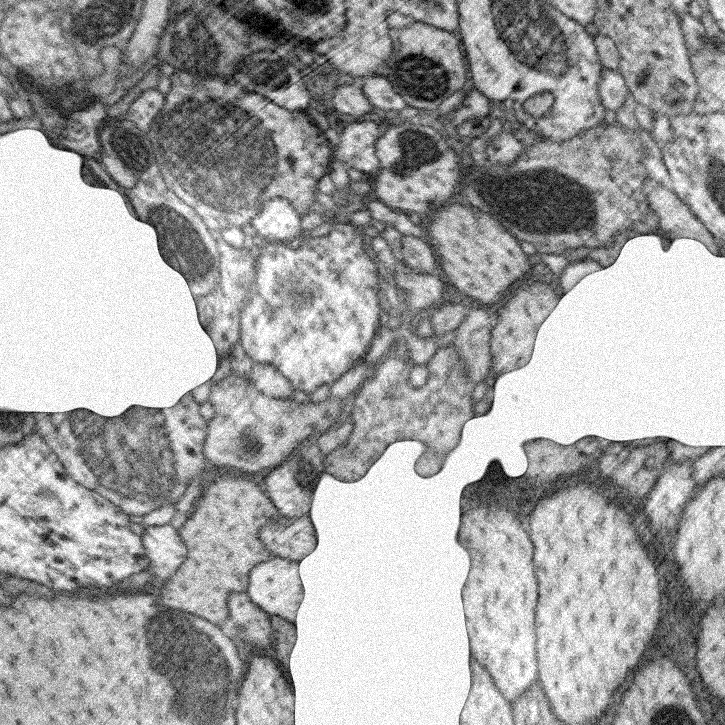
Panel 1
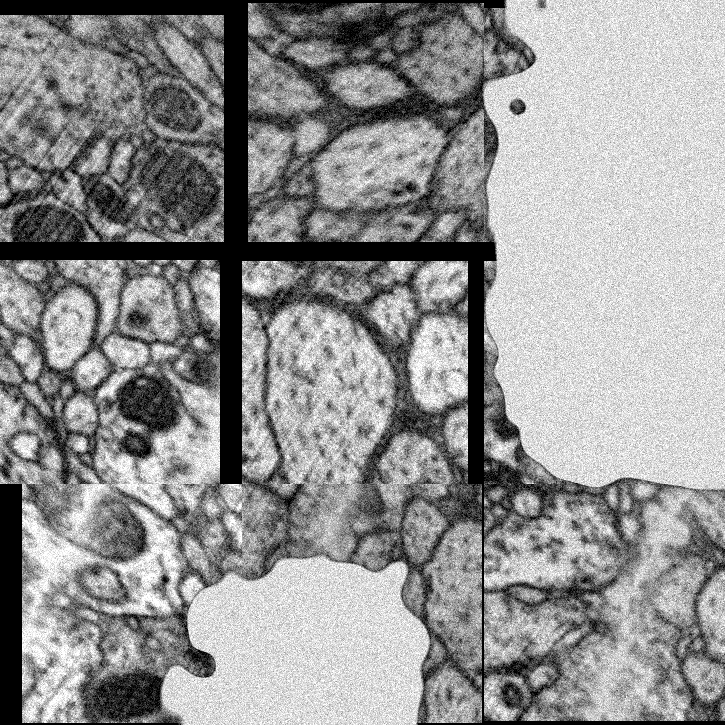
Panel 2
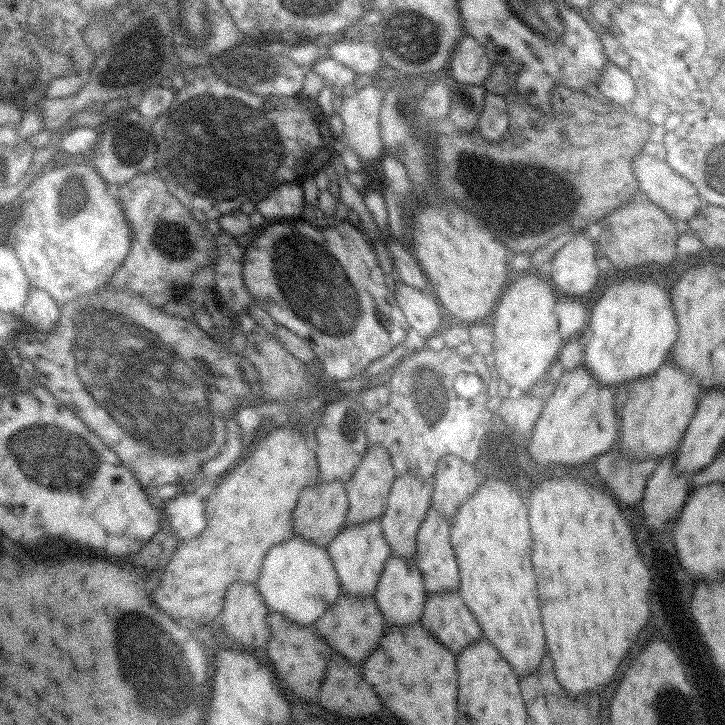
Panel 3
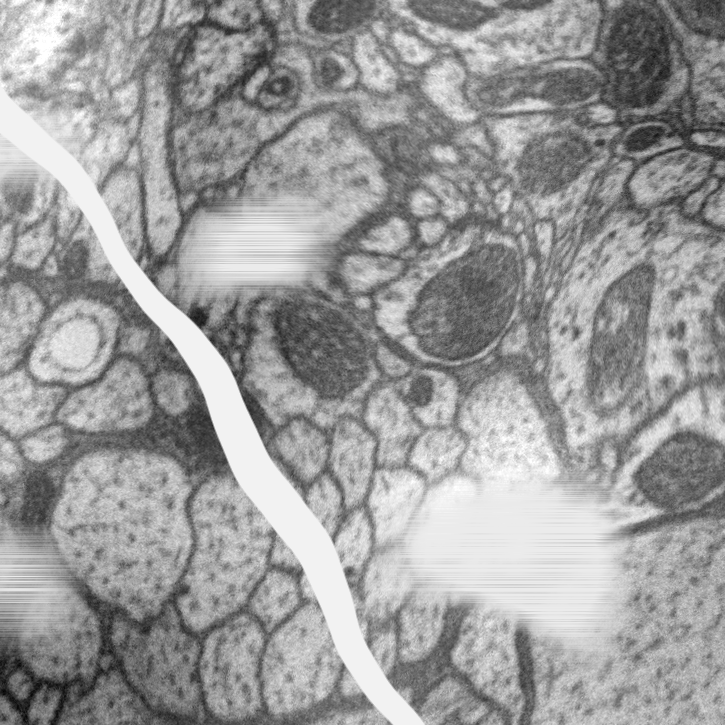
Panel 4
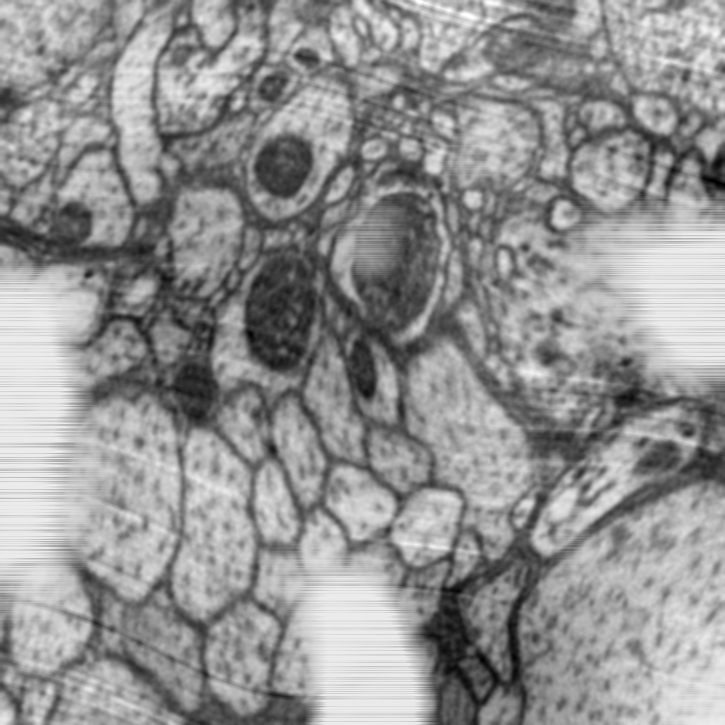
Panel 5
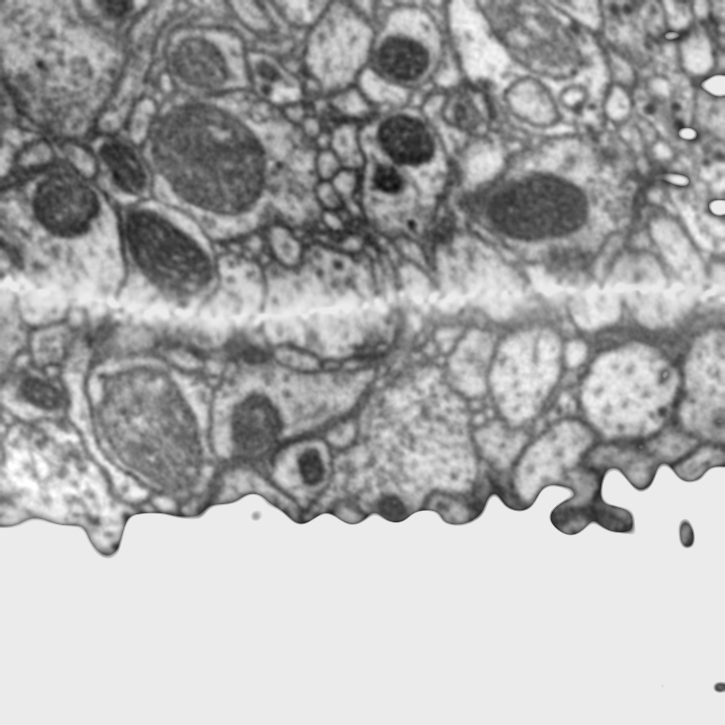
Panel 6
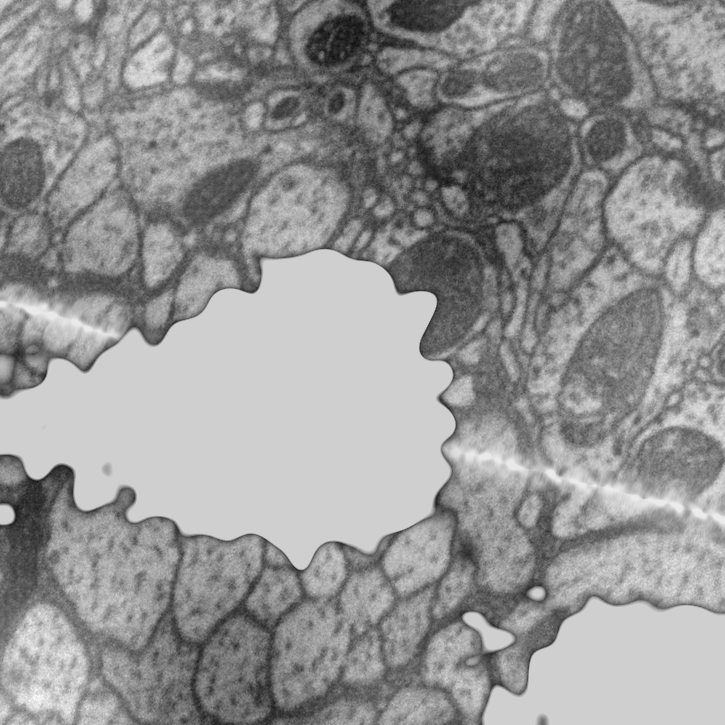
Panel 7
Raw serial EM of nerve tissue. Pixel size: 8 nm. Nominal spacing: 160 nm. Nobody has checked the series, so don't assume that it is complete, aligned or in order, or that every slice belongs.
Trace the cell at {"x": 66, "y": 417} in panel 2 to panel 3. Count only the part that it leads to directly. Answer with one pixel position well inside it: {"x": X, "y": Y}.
{"x": 360, "y": 115}

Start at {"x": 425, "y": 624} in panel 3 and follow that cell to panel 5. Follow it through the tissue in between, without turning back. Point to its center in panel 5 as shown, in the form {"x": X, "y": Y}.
{"x": 280, "y": 579}

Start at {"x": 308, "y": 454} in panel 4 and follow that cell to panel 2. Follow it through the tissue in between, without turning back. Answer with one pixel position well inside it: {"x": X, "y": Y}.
{"x": 423, "y": 524}

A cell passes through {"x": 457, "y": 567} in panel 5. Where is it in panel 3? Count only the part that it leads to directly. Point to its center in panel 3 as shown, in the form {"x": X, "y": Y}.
{"x": 243, "y": 616}

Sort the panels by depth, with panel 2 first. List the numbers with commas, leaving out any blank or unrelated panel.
2, 6, 1, 3, 7, 4, 5

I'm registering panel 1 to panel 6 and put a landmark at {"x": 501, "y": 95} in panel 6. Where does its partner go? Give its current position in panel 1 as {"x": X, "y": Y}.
{"x": 516, "y": 109}

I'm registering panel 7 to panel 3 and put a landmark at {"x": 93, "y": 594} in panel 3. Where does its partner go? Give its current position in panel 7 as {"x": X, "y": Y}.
{"x": 599, "y": 585}

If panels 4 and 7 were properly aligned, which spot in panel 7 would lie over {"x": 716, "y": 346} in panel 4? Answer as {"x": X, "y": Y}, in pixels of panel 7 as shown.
{"x": 715, "y": 376}

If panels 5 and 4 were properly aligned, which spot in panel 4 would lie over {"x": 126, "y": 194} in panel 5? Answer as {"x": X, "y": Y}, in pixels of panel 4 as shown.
{"x": 141, "y": 195}

